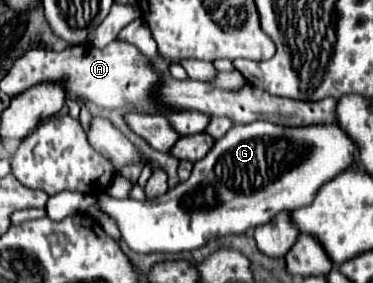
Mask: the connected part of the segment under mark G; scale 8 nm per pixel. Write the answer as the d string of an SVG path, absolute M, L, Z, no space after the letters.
M255 121L249 125L235 125L221 139L213 143L209 153L199 159L187 181L169 189L157 199L113 199L99 195L101 211L107 211L119 225L123 241L135 253L183 253L207 245L207 239L223 235L243 235L257 225L269 223L279 211L293 211L313 201L323 183L349 169L355 163L357 147L351 137L337 125L311 125L311 127L279 127L269 121Z

